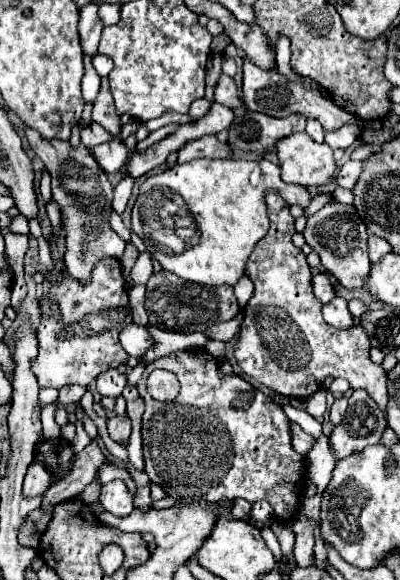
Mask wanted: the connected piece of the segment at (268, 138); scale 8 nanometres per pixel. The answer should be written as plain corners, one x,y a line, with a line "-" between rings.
242,109
236,113
232,125
228,127
228,145
240,151
266,151
274,147
280,139
304,131
304,127
306,127
306,117
302,115
276,119
264,113

